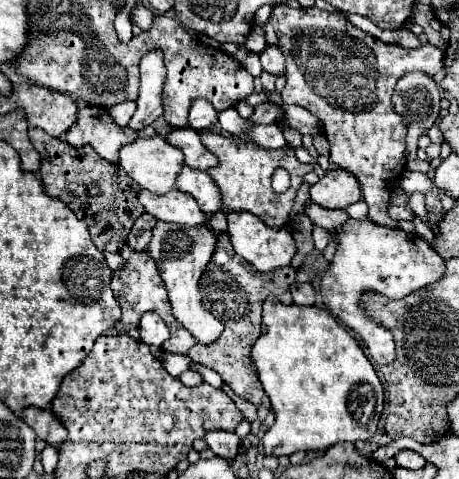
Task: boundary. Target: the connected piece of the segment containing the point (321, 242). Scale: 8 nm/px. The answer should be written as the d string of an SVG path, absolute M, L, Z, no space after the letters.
M315 227L313 229L313 241L315 241L315 249L319 251L319 253L323 253L323 249L327 247L327 243L329 243L329 231L321 231L319 227Z

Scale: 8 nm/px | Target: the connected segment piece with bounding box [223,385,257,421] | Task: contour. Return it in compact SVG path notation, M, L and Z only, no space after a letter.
M223 385L223 391L225 391L233 401L235 401L237 409L243 413L245 419L249 419L249 421L255 421L255 419L257 419L257 406L253 405L253 403L249 403L249 401L245 401L245 399L241 399L239 395L235 395L233 389L227 387L227 385Z

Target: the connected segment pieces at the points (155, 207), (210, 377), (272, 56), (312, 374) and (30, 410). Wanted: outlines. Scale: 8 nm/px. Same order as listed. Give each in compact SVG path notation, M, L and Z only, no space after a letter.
M139 189L137 199L145 207L145 211L157 217L159 221L171 221L171 223L189 225L189 227L207 223L207 215L199 209L195 199L191 199L191 195L179 189L169 191L165 195L155 195Z
M191 363L191 369L199 369L199 371L201 371L201 375L203 375L203 381L207 381L209 385L213 385L215 389L221 389L223 379L221 379L221 375L219 375L219 373L215 373L215 371L211 371L211 369L203 367L203 365L197 365L197 363Z
M269 45L261 51L261 65L265 71L273 73L273 75L281 75L285 73L285 57L283 51L275 45Z
M269 295L263 303L261 335L253 343L251 361L257 367L259 381L271 399L271 409L275 413L275 423L263 435L267 457L327 449L341 441L369 441L373 437L379 415L383 413L383 385L357 339L327 311L317 309L315 305L285 305L277 301L275 295Z
M27 407L23 409L23 421L35 429L39 439L53 447L59 447L67 439L67 427L59 423L59 417L55 417L51 409Z

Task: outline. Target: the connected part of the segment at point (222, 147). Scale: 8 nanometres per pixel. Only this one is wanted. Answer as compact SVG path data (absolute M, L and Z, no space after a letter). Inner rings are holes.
M203 131L201 141L219 159L219 165L211 167L211 171L207 171L207 173L213 177L213 181L217 183L217 187L223 195L223 207L227 207L229 211L245 209L245 211L257 215L259 219L263 219L271 227L279 227L279 225L287 223L297 187L303 183L303 177L313 169L313 165L301 163L295 157L295 149L289 145L285 145L283 149L275 149L275 151L261 149L253 141L241 141L237 137L223 137L213 131ZM277 167L287 169L291 175L291 187L289 187L289 191L285 191L281 195L271 189L271 175Z

